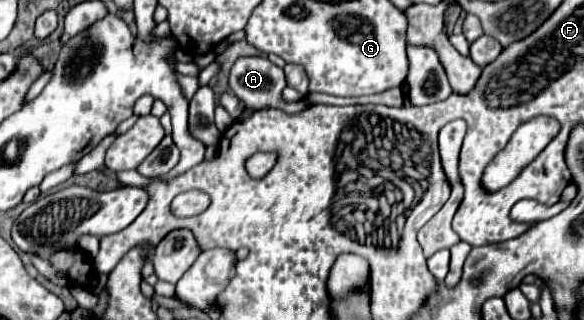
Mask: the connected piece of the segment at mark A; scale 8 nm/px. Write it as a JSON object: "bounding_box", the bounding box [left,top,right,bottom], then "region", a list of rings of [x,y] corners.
{"bounding_box":[229,56,289,112],"region":[[[245,56],[235,60],[229,72],[229,88],[245,106],[279,108],[289,112],[289,102],[283,100],[283,88],[287,86],[285,74],[265,56]]]}

